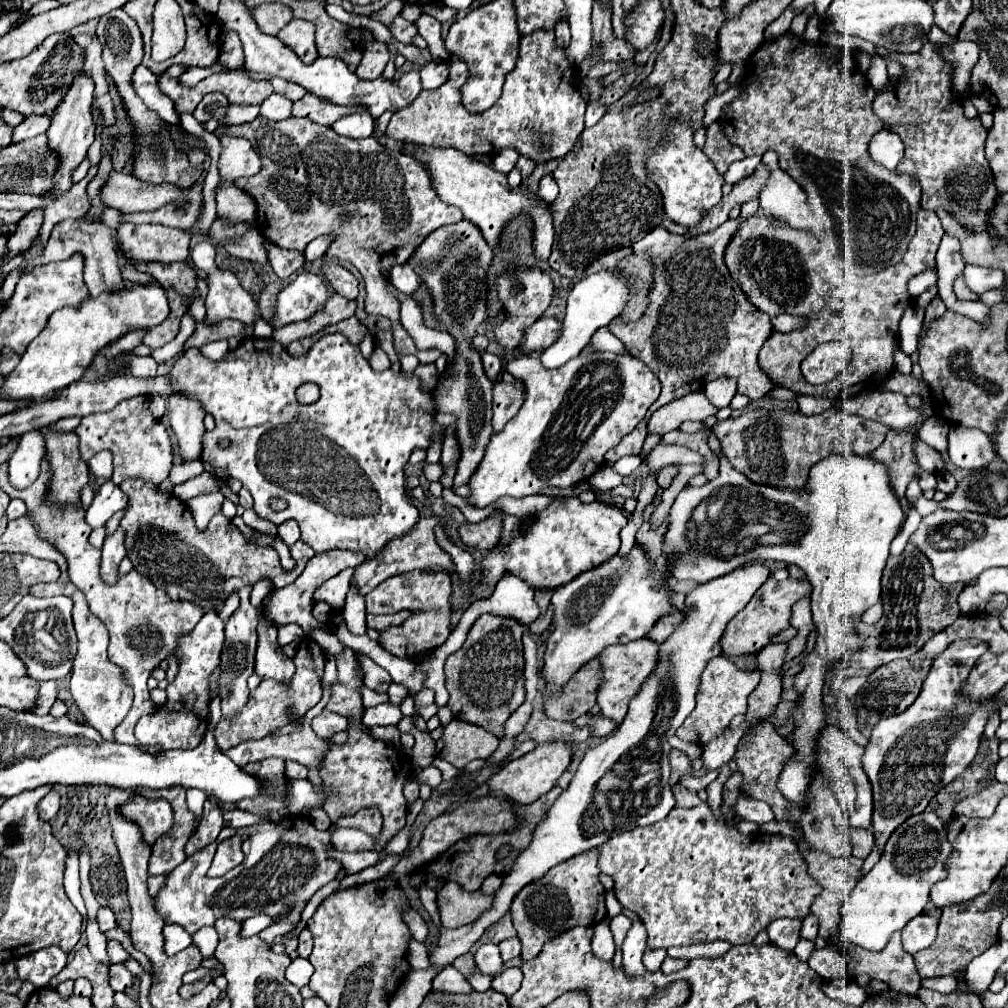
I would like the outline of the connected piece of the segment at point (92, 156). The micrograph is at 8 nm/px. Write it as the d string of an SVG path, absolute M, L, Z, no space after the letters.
M92 110L92 116L94 116L94 122L96 122L96 142L91 144L90 148L88 148L88 160L90 160L90 164L92 164L92 168L96 168L98 164L100 164L100 148L102 148L102 138L100 138L100 130L102 130L102 122L98 120L100 118L100 114L96 112L96 110Z

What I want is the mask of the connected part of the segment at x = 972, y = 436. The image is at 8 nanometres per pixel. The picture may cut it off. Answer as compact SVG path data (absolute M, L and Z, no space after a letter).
M952 426L948 432L948 456L960 468L978 470L996 458L996 450L992 438L982 430Z

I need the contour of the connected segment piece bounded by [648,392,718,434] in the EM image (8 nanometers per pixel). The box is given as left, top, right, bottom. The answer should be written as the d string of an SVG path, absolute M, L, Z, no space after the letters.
M692 392L684 398L672 400L668 406L656 410L648 422L648 432L666 434L670 430L680 428L686 420L698 420L702 422L708 416L714 416L718 408L706 398L704 392Z

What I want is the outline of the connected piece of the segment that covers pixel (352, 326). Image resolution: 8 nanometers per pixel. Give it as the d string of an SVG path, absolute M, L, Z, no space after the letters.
M354 316L354 318L342 320L342 322L334 324L334 326L324 326L324 328L320 330L320 334L334 334L334 332L344 334L352 344L360 344L362 338L364 338L364 334L366 334L366 326Z

